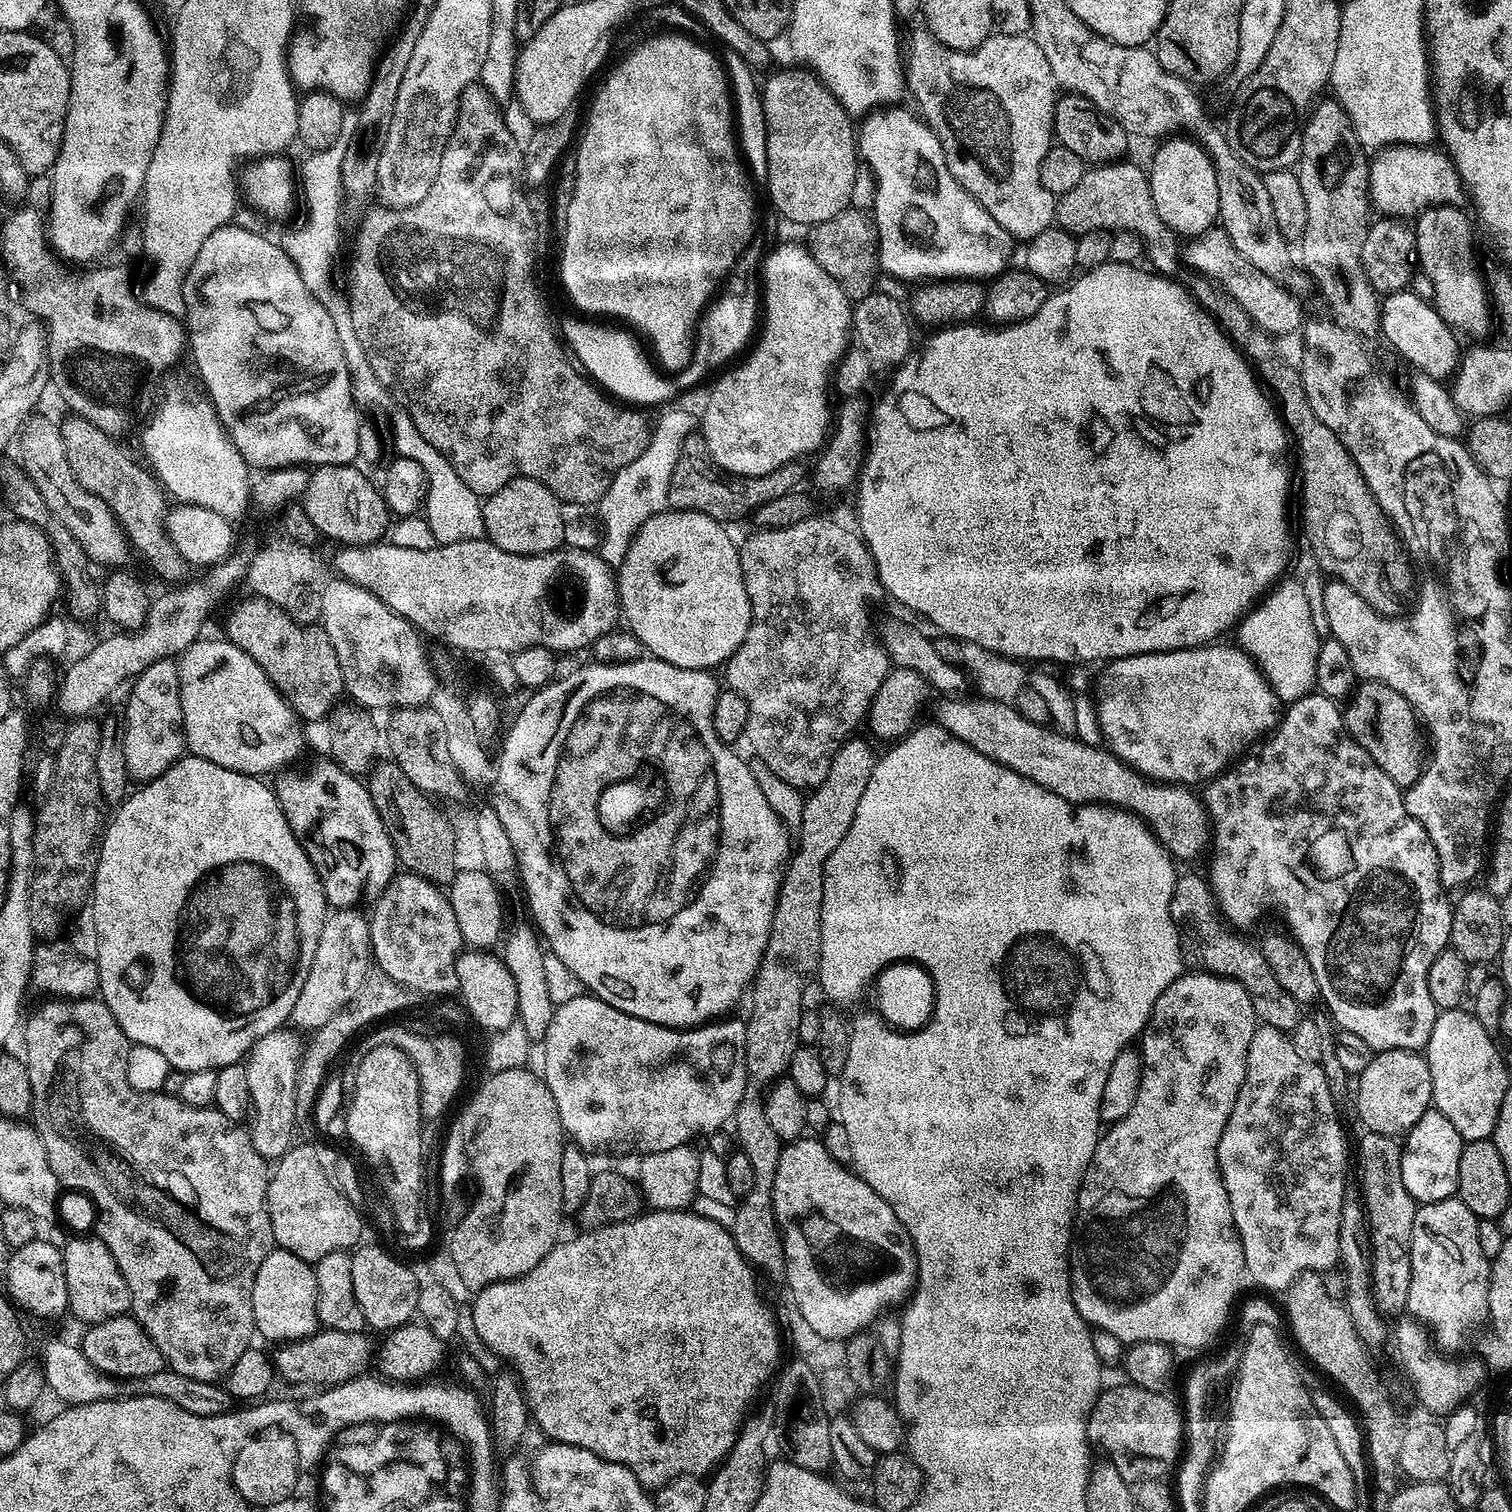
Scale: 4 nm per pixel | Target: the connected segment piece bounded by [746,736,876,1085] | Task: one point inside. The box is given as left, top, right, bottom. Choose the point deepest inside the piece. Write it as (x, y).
(792, 955)

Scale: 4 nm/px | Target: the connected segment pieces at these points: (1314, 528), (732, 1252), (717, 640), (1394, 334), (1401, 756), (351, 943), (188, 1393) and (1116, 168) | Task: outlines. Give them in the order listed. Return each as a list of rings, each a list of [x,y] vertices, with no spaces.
[[[1223,290],[1215,291],[1199,293],[1199,303],[1220,325],[1224,335],[1240,349],[1240,355],[1248,361],[1257,377],[1262,381],[1263,387],[1270,393],[1280,418],[1284,421],[1284,427],[1294,444],[1296,440],[1296,452],[1300,455],[1300,492],[1304,495],[1304,532],[1308,535],[1308,544],[1312,547],[1317,562],[1329,572],[1327,574],[1329,577],[1353,588],[1375,612],[1380,612],[1384,616],[1397,615],[1403,609],[1400,607],[1403,606],[1404,599],[1408,595],[1409,597],[1413,595],[1414,572],[1397,537],[1390,531],[1388,518],[1381,511],[1380,504],[1377,503],[1368,484],[1365,483],[1362,474],[1352,461],[1352,455],[1342,446],[1334,430],[1330,430],[1330,426],[1326,426],[1326,422],[1322,422],[1318,414],[1314,414],[1314,409],[1311,408],[1306,398],[1306,390],[1300,380],[1299,371],[1293,365],[1291,368],[1280,357],[1280,352],[1276,349],[1277,341],[1272,333],[1262,330],[1262,326],[1258,326],[1254,318],[1250,318],[1250,314],[1242,310],[1242,306],[1238,306],[1233,296],[1229,296]]]
[[[648,1210],[630,1220],[623,1220],[621,1224],[607,1224],[579,1234],[581,1236],[573,1240],[565,1239],[555,1244],[550,1254],[546,1254],[546,1258],[542,1258],[542,1262],[538,1262],[538,1266],[526,1275],[519,1276],[517,1280],[491,1284],[475,1293],[470,1313],[478,1336],[502,1361],[512,1360],[511,1367],[520,1375],[520,1383],[524,1385],[531,1419],[535,1427],[537,1424],[548,1435],[549,1441],[578,1446],[598,1454],[604,1460],[626,1466],[648,1490],[655,1490],[679,1476],[707,1477],[734,1446],[736,1433],[749,1411],[748,1403],[755,1398],[756,1391],[767,1378],[773,1377],[782,1360],[782,1332],[773,1309],[766,1308],[756,1293],[758,1278],[752,1265],[738,1250],[729,1229],[718,1226],[718,1222],[710,1222],[710,1218],[702,1218],[694,1210]]]
[[[665,510],[659,512],[654,518],[650,518],[641,526],[636,537],[632,539],[630,550],[626,552],[626,558],[618,566],[616,577],[616,595],[618,597],[618,608],[622,613],[623,623],[628,631],[633,632],[642,643],[644,643],[645,653],[652,652],[657,661],[673,664],[677,670],[695,668],[697,670],[716,670],[716,667],[723,665],[742,646],[746,638],[746,630],[752,621],[752,607],[750,598],[746,594],[746,586],[742,578],[742,566],[740,565],[740,550],[737,541],[732,541],[732,536],[727,532],[725,525],[721,521],[710,518],[706,514],[697,512],[677,512],[675,510]]]
[[[1410,290],[1389,292],[1383,297],[1378,321],[1388,344],[1400,356],[1405,356],[1416,372],[1424,372],[1444,382],[1455,373],[1462,355],[1457,333],[1449,328],[1429,301],[1418,298]]]
[[[1364,680],[1357,683],[1352,695],[1347,697],[1342,711],[1344,725],[1354,742],[1358,742],[1358,746],[1362,746],[1362,750],[1386,770],[1400,789],[1406,790],[1416,781],[1422,771],[1422,756],[1420,760],[1420,748],[1416,745],[1418,717],[1398,690],[1390,690],[1390,686],[1377,680]]]
[[[337,909],[325,919],[314,962],[288,1019],[295,1031],[310,1034],[328,1024],[357,994],[371,968],[371,927],[358,913],[353,909]]]
[[[48,1340],[40,1352],[38,1363],[44,1369],[44,1383],[47,1391],[61,1400],[61,1405],[89,1404],[103,1400],[115,1400],[121,1396],[158,1396],[182,1406],[182,1410],[190,1410],[190,1414],[199,1416],[217,1416],[233,1407],[232,1395],[216,1382],[186,1378],[182,1374],[165,1370],[158,1374],[150,1374],[146,1378],[121,1380],[107,1376],[98,1366],[94,1366],[86,1354],[75,1343],[68,1340]]]
[[[1113,162],[1089,167],[1082,182],[1078,182],[1074,190],[1057,199],[1055,223],[1064,231],[1073,234],[1095,228],[1107,228],[1116,234],[1133,232],[1144,239],[1144,248],[1148,251],[1147,263],[1159,275],[1175,277],[1175,272],[1180,268],[1180,258],[1182,262],[1182,244],[1179,244],[1181,241],[1177,233],[1170,231],[1162,218],[1158,218],[1152,187],[1148,184],[1148,172],[1136,164],[1124,163]]]

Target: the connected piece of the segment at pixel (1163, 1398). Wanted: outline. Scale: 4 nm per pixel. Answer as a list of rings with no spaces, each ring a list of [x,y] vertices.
[[[1131,1382],[1117,1388],[1105,1387],[1088,1415],[1088,1443],[1113,1464],[1129,1484],[1160,1480],[1177,1467],[1182,1455],[1184,1417],[1181,1409],[1164,1392],[1151,1392]]]

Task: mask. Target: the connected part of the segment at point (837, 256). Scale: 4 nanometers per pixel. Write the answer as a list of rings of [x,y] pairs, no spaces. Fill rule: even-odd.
[[[851,206],[844,208],[832,218],[811,225],[807,229],[808,252],[838,282],[842,294],[846,294],[849,302],[857,302],[877,291],[876,275],[881,275],[880,246],[876,243],[876,225],[863,211]]]

